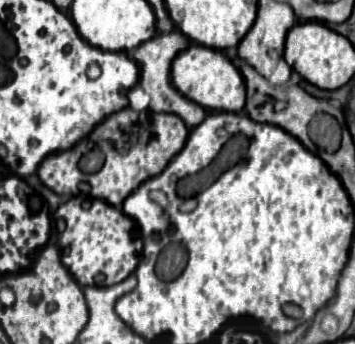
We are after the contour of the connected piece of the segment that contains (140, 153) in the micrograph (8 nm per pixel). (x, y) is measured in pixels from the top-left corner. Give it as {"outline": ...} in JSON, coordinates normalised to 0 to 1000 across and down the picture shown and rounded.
{"outline":[[[346,314],[301,349],[290,349],[268,378],[262,378],[262,413],[268,424],[296,448],[296,477],[279,500],[268,506],[239,506],[217,488],[217,471],[200,465],[200,436],[149,448],[115,471],[104,512],[132,541],[166,570],[262,570],[279,581],[296,581],[301,593],[341,605],[346,581],[392,547],[408,523],[442,512],[476,465],[521,424],[521,407],[532,395],[532,372],[499,331],[437,331],[420,320],[403,326],[375,326],[369,314]]]}

